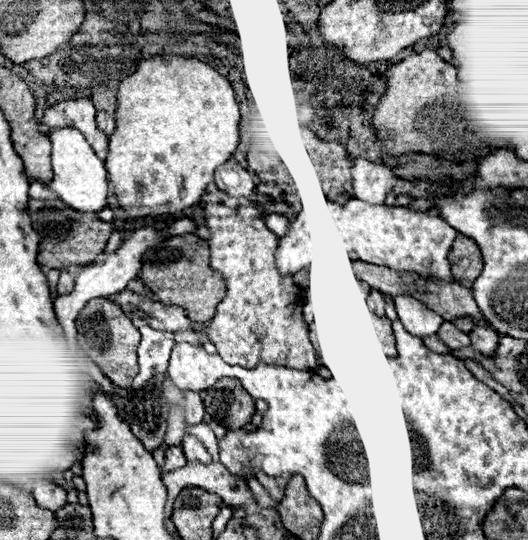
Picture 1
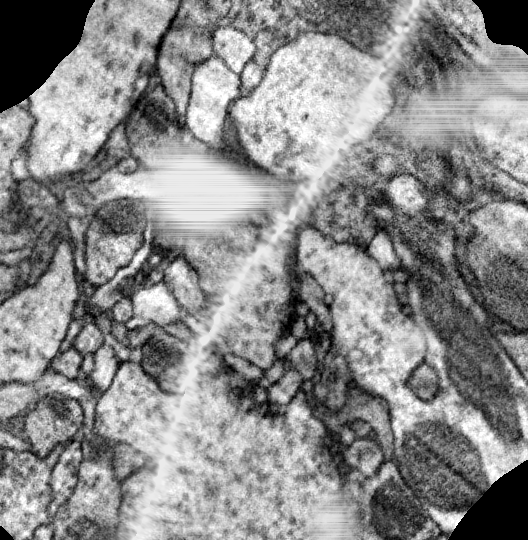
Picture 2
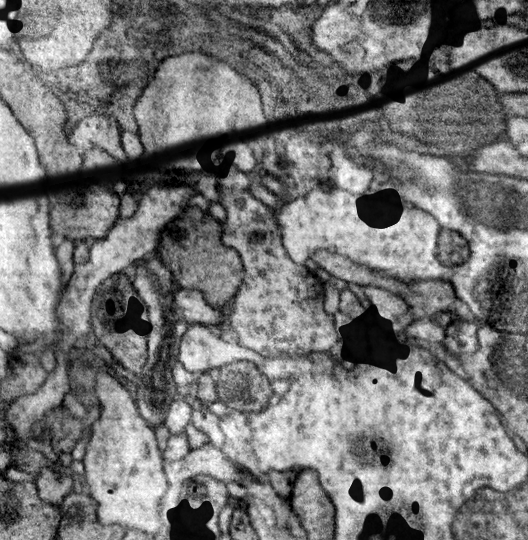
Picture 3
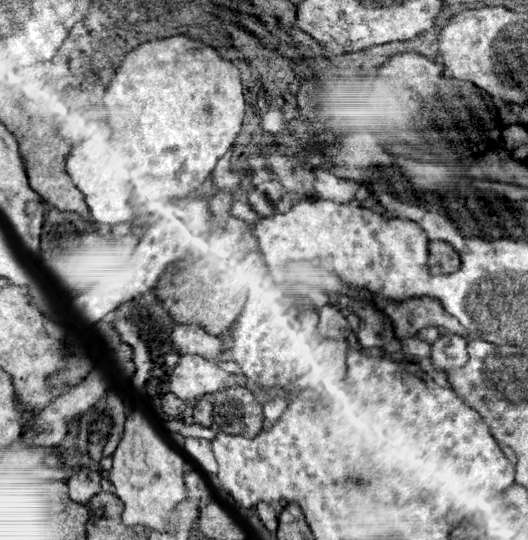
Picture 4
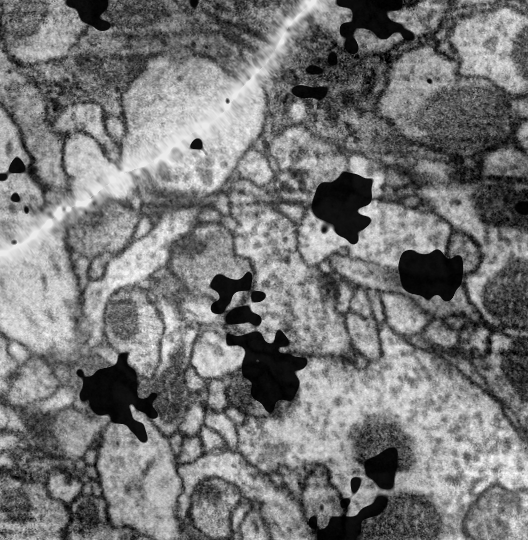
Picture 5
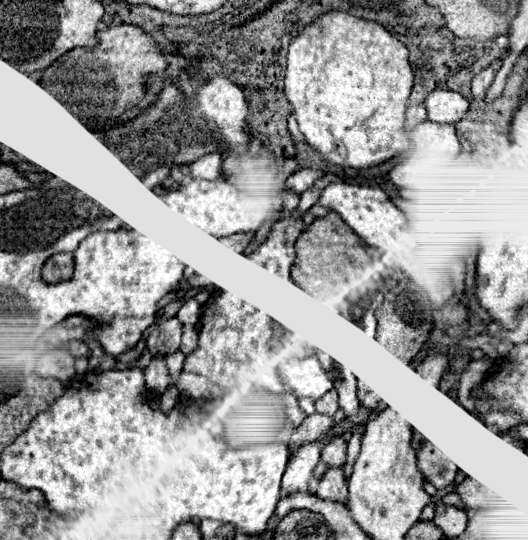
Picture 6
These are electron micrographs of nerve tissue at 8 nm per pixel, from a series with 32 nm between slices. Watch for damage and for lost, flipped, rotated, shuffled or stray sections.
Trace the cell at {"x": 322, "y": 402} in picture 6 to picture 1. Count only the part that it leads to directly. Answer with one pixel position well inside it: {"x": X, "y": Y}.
{"x": 175, "y": 395}

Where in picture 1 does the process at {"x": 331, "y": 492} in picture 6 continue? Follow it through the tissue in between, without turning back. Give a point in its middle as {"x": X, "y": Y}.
{"x": 175, "y": 458}

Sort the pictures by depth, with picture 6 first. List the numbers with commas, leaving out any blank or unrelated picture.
6, 2, 4, 3, 5, 1

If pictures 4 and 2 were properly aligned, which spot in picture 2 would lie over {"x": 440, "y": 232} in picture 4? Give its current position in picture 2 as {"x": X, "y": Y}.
{"x": 436, "y": 359}

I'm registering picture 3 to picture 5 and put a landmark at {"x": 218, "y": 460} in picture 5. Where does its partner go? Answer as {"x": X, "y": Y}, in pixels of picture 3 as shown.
{"x": 206, "y": 457}

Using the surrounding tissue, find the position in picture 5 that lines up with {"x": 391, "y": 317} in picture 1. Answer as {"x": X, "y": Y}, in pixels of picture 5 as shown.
{"x": 377, "y": 316}

